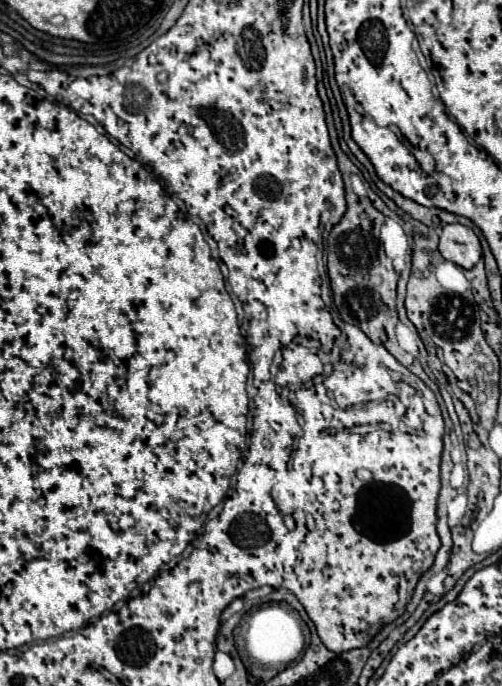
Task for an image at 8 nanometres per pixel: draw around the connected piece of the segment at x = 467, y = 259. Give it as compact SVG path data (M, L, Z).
M453 223L445 225L441 231L439 253L449 263L455 263L463 269L473 269L473 265L481 259L481 243L471 227Z

